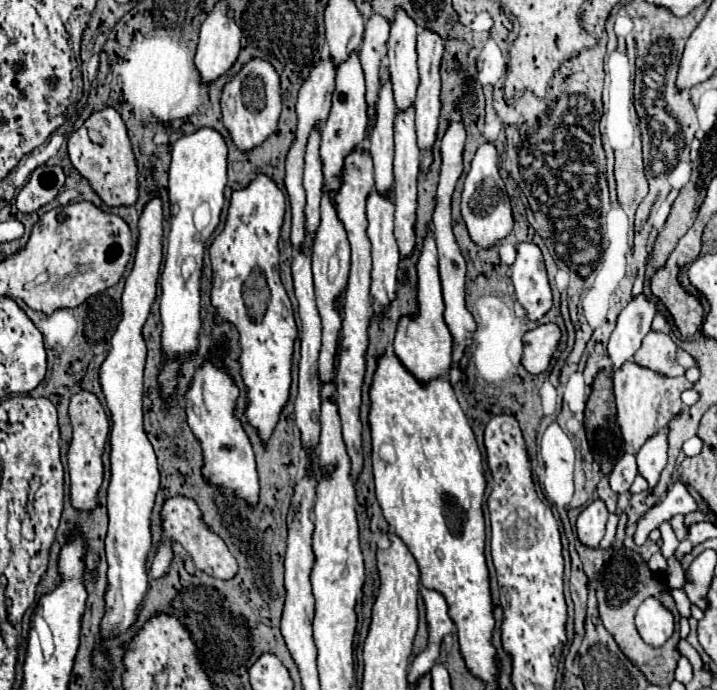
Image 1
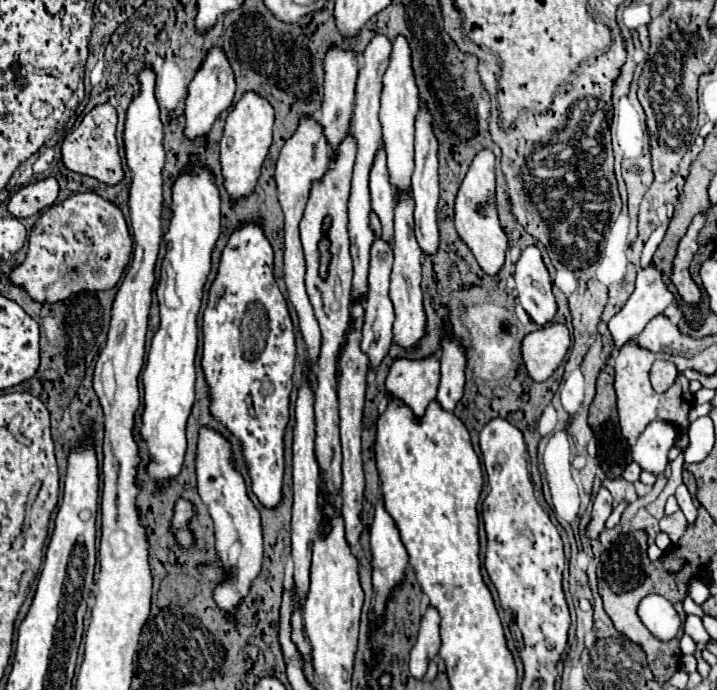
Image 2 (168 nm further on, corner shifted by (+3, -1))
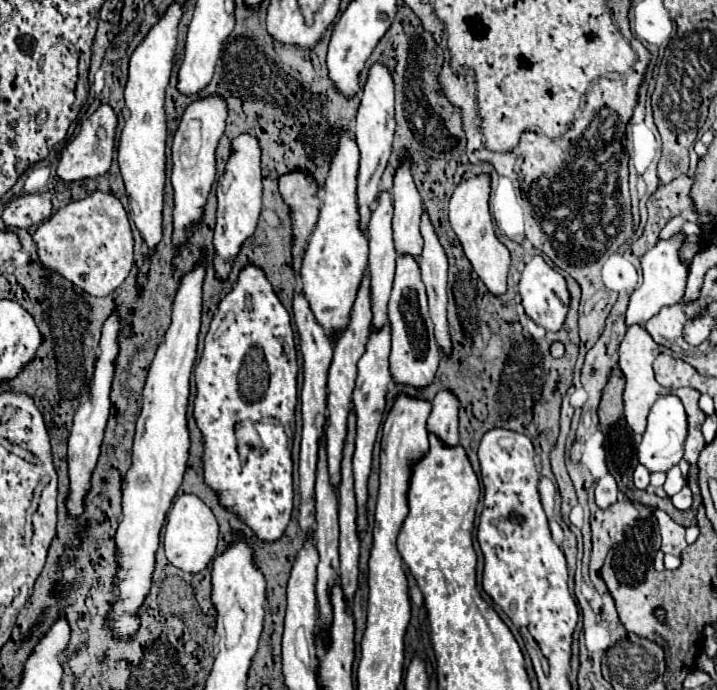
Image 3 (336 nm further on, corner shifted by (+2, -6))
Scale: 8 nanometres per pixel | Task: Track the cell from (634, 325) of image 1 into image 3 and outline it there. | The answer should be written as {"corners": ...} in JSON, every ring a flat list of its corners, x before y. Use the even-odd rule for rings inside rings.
{"corners":[[679,231,673,235,669,241,659,241,651,251,647,251,641,259,641,269,643,269,643,283,633,291,629,309,625,315,625,325,645,325,651,317,655,317,663,307,677,305,683,299,685,293,685,283,687,283,687,267,679,261,679,247,685,241,685,233]]}

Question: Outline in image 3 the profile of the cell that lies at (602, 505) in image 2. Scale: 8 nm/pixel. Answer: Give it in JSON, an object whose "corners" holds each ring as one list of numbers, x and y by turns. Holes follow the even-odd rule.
{"corners":[[605,475,603,479,597,481,597,487,595,487,595,501,601,509,609,509,613,503,617,503,619,499,619,489,617,489,617,483,611,475]]}

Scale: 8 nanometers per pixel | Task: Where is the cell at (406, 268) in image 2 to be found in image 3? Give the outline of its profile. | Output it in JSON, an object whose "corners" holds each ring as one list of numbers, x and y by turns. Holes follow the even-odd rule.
{"corners":[[399,255,397,257,397,273,395,283,389,299,389,321,391,321,391,373,397,383,413,385,413,387,425,387,433,381,433,375,437,371,441,353,437,347,437,339,433,333,433,323,427,309,427,295,425,285,419,277,419,265,417,257,413,255]]}

